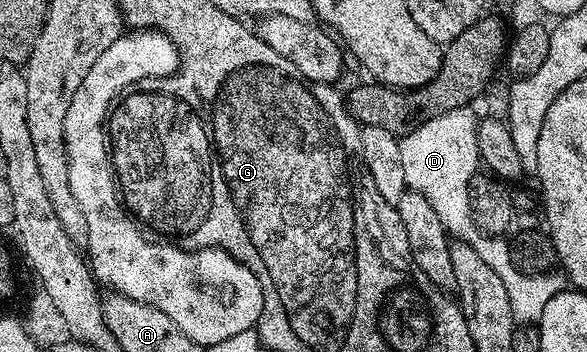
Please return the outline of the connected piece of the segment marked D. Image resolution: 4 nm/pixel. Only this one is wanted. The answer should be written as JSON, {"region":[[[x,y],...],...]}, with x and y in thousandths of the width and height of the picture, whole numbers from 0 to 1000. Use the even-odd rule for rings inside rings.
{"region":[[[801,301],[780,304],[751,332],[738,332],[724,344],[710,366],[680,395],[683,423],[683,469],[690,477],[690,514],[702,543],[717,548],[744,616],[758,639],[763,670],[773,673],[784,690],[799,693],[860,798],[860,832],[867,832],[867,866],[879,909],[891,923],[917,920],[922,889],[928,889],[928,866],[956,824],[961,824],[963,793],[957,778],[934,776],[930,781],[891,781],[874,753],[871,693],[862,676],[845,673],[818,656],[802,611],[802,514],[819,474],[816,426],[813,423],[813,327],[802,318]]]}

